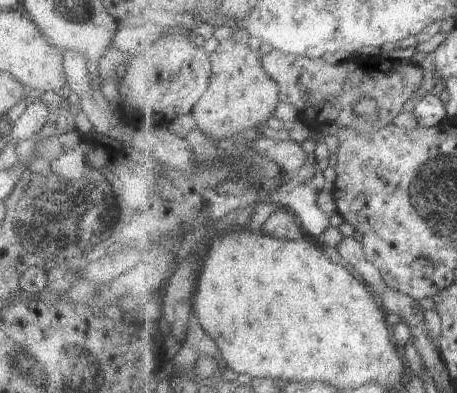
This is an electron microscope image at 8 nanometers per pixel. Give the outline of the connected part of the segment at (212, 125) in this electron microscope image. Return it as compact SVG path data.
M225 39L217 46L214 52L210 53L213 76L212 86L206 91L206 94L196 103L193 108L197 120L197 127L215 141L226 139L228 136L238 137L252 130L256 125L266 123L266 120L274 114L276 106L280 104L281 86L267 73L263 67L263 60L258 50L250 48L244 40Z

